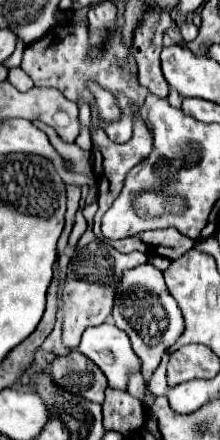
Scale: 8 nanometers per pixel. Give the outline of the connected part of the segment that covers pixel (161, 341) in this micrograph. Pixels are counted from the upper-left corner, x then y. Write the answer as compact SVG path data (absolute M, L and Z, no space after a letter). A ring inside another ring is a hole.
M150 263L138 265L132 271L124 271L124 277L116 291L112 317L116 327L130 337L134 353L142 359L142 377L148 383L150 373L154 373L154 369L162 361L162 353L166 353L166 349L170 349L174 341L178 341L178 337L184 333L182 313L176 307L174 297L168 293L162 273Z

